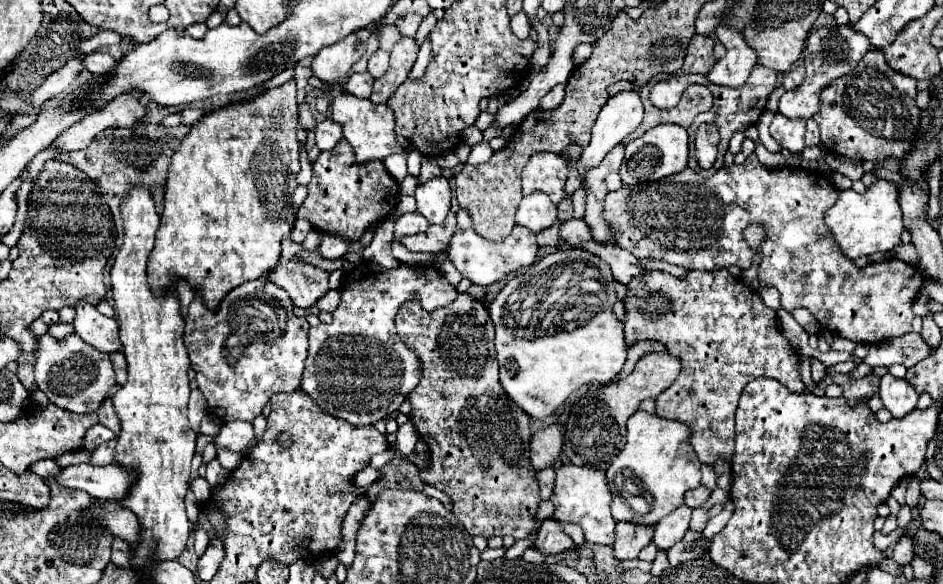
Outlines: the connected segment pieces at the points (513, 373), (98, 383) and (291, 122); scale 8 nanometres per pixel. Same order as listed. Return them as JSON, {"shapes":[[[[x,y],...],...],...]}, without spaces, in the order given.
{"shapes":[[[[580,248],[570,252],[556,250],[516,274],[488,304],[496,328],[494,344],[500,362],[500,384],[528,416],[546,420],[566,402],[572,390],[578,390],[584,384],[606,384],[620,374],[626,362],[626,344],[622,322],[612,312],[616,302],[612,278],[610,268],[592,254],[586,254]]],[[[48,334],[40,336],[34,350],[34,376],[38,388],[48,396],[52,404],[76,414],[96,412],[108,398],[108,390],[116,384],[110,356],[92,348],[76,334],[70,334],[62,340],[56,340]]],[[[293,78],[278,88],[256,94],[250,100],[230,102],[204,114],[182,138],[168,170],[162,220],[148,260],[148,282],[154,292],[172,286],[176,278],[186,278],[194,290],[204,292],[206,306],[212,306],[214,310],[226,290],[246,280],[254,280],[276,266],[280,258],[280,242],[290,234],[296,220],[292,210],[292,192],[300,170],[296,95]]]]}

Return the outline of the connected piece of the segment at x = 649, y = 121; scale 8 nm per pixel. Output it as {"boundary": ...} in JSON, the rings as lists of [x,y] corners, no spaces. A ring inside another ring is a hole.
{"boundary":[[[642,86],[640,94],[642,94],[642,102],[644,102],[644,120],[642,124],[636,128],[636,132],[632,132],[622,144],[626,146],[628,142],[636,140],[638,136],[642,136],[646,130],[658,126],[658,124],[680,124],[684,128],[688,128],[692,124],[692,120],[700,114],[712,108],[712,94],[708,88],[688,88],[680,100],[678,106],[670,108],[670,110],[660,110],[656,106],[652,106],[652,102],[648,100],[648,92],[650,86]]]}

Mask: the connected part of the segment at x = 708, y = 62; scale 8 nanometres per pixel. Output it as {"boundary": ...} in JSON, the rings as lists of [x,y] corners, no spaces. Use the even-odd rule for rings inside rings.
{"boundary":[[[694,34],[688,50],[686,50],[686,58],[682,64],[682,72],[700,72],[700,74],[708,74],[708,70],[714,68],[716,60],[714,60],[714,38],[712,36],[700,36]]]}

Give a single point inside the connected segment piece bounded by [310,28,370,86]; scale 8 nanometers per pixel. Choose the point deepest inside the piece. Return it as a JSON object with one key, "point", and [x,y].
{"point":[334,62]}

